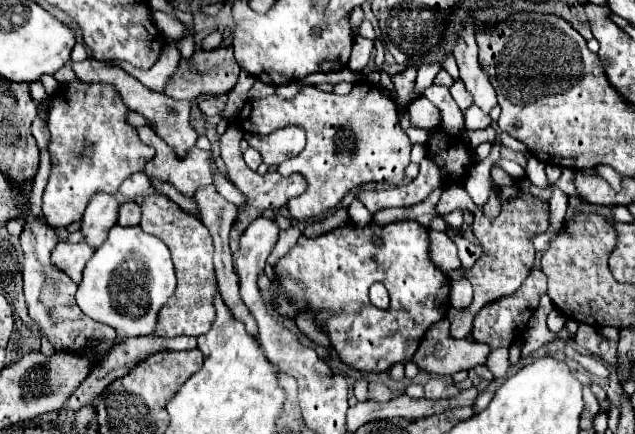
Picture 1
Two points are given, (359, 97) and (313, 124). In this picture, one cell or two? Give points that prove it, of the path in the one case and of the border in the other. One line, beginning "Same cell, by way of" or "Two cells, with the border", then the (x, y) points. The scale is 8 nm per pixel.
Same cell, by way of (324, 118)

